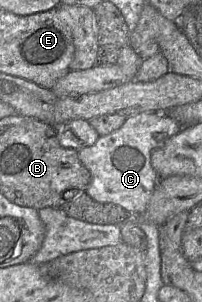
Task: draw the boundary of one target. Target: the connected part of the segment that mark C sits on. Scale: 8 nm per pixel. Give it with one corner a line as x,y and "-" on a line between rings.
142,112
126,117
119,129
99,136
92,146
77,151
91,176
84,192
99,203
120,206
129,216
141,216
160,180
151,165
151,152
181,129
181,125
165,113

